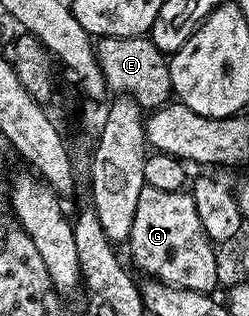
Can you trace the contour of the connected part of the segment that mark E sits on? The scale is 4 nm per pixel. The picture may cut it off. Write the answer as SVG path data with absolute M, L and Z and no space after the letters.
M147 35L118 38L105 36L95 41L96 60L104 72L107 87L121 96L130 96L145 110L163 108L173 99L169 57L154 46Z

